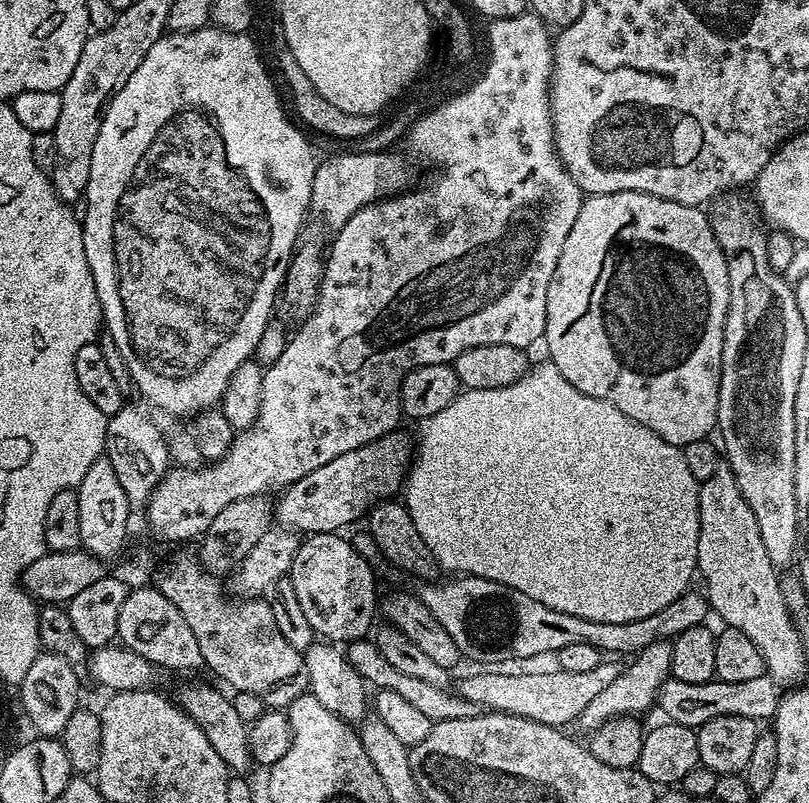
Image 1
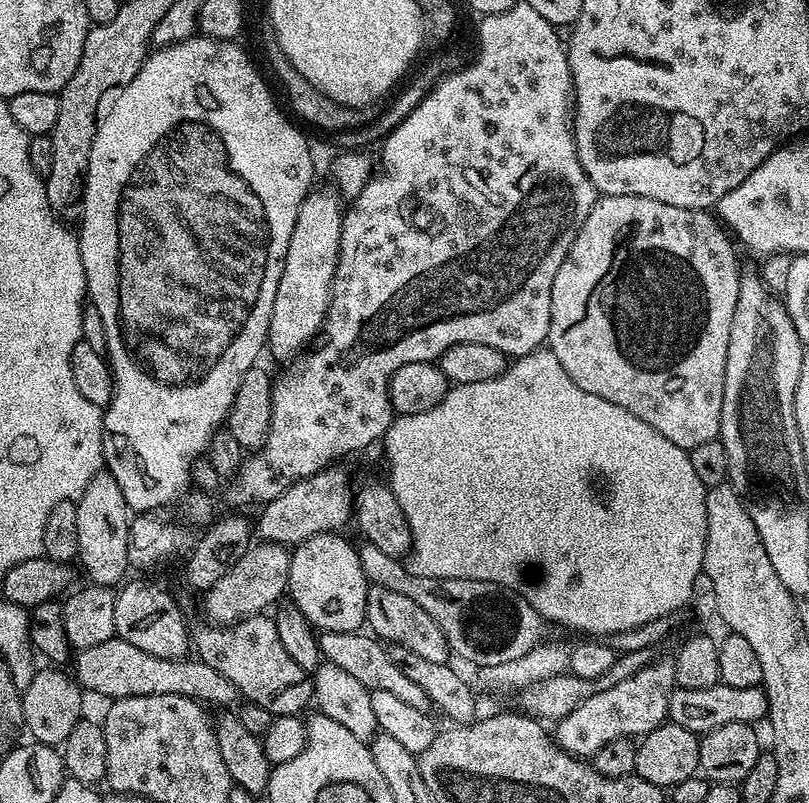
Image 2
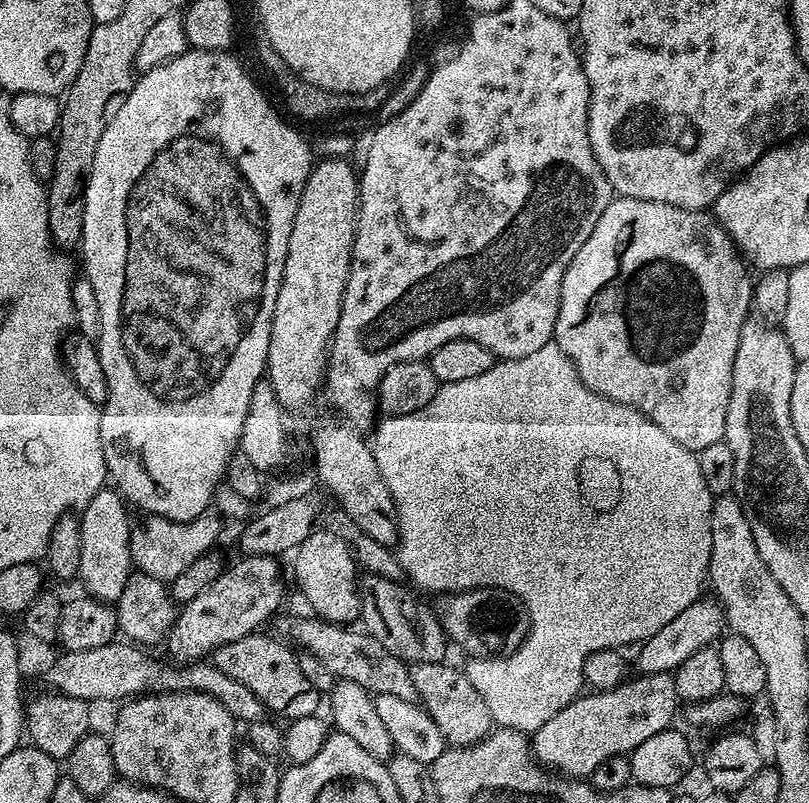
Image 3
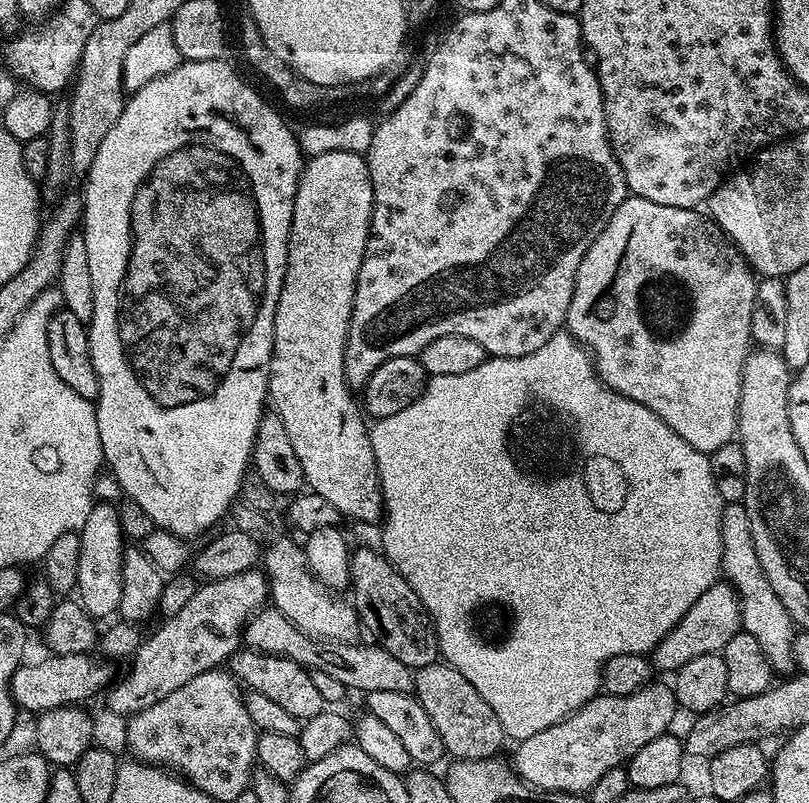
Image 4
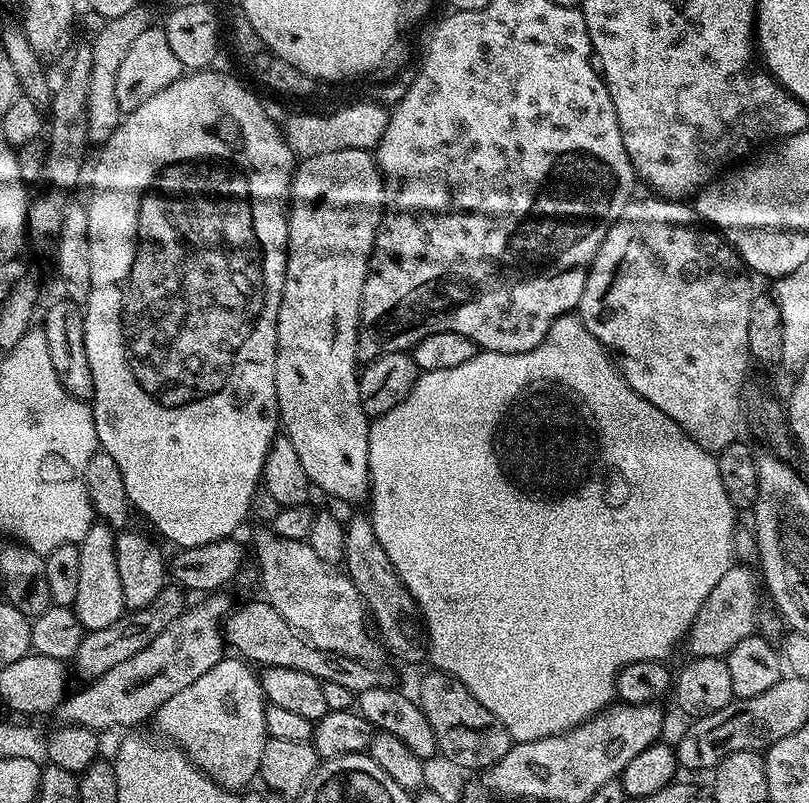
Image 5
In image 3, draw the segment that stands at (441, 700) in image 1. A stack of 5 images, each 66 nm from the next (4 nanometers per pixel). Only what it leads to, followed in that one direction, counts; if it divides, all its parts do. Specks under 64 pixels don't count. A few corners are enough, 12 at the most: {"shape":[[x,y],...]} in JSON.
{"shape":[[275,617],[336,680],[417,702],[408,665],[367,632]]}

